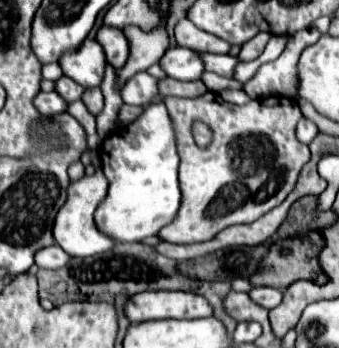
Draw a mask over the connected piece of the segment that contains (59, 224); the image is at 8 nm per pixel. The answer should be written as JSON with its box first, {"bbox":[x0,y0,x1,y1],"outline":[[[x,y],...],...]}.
{"bbox":[52,153,114,256],"outline":[[[96,153],[93,155],[92,163],[96,169],[94,176],[82,176],[80,180],[70,182],[66,204],[58,210],[58,216],[56,216],[54,228],[52,228],[56,244],[62,246],[64,252],[68,252],[70,256],[94,256],[94,254],[106,252],[114,246],[114,240],[108,238],[106,234],[100,234],[98,228],[94,226],[94,210],[98,208],[98,202],[106,196],[108,182],[104,178],[99,157]]]}

